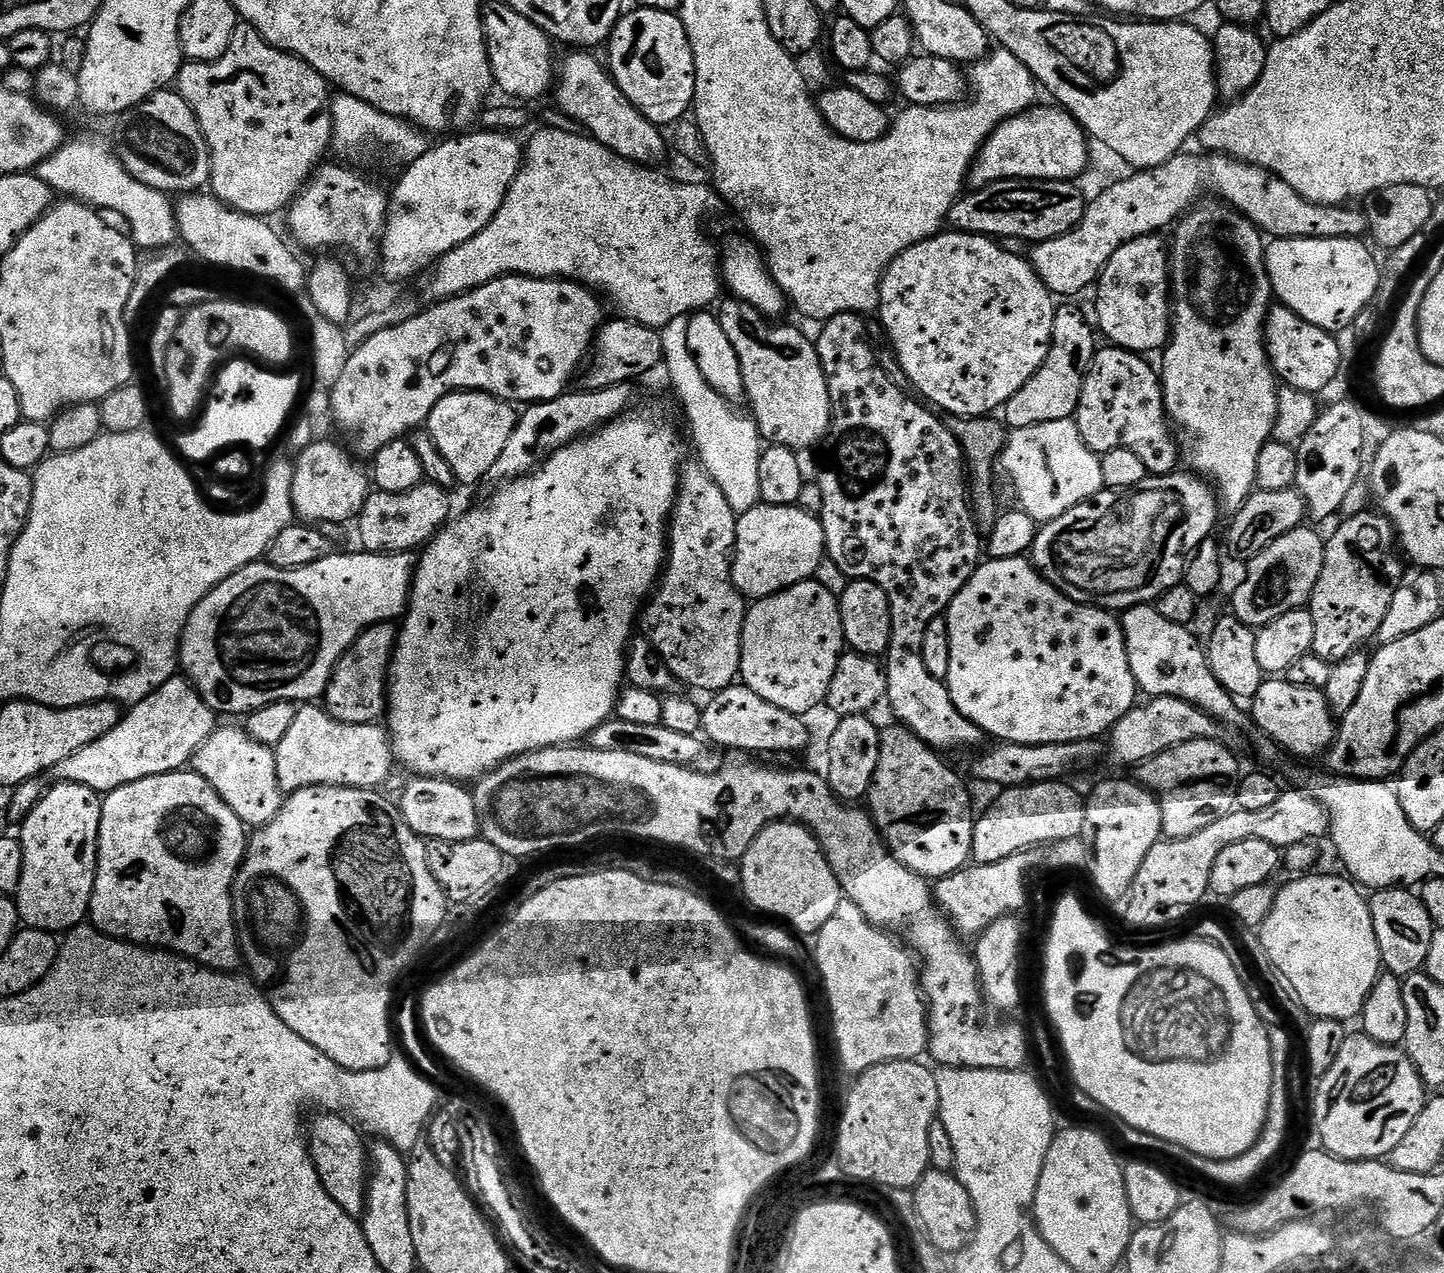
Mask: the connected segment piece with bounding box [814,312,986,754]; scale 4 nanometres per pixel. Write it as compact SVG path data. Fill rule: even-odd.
M843 312L837 316L832 316L830 319L823 321L821 328L824 329L821 330L820 337L815 337L814 340L820 365L826 374L826 386L830 390L830 402L832 403L832 427L826 437L826 445L828 444L829 448L828 461L824 464L824 473L818 477L818 483L822 490L822 510L818 519L824 525L826 556L827 559L833 560L850 578L874 582L878 586L882 586L882 590L888 595L890 610L892 611L892 629L890 630L890 642L883 666L888 683L886 704L892 707L893 714L900 719L897 721L903 727L911 730L923 744L935 748L941 754L960 752L963 748L977 747L976 749L979 749L985 743L983 740L986 740L986 734L981 728L974 726L974 722L970 722L960 713L958 706L954 706L954 702L950 698L947 683L934 678L934 674L930 674L930 670L926 670L926 662L922 662L922 638L926 634L926 626L930 626L930 622L934 622L934 618L944 616L947 613L948 607L952 605L953 598L960 593L962 586L966 586L970 582L972 573L976 571L982 560L982 537L980 531L976 528L976 518L972 515L970 492L966 487L964 451L958 446L954 434L950 434L950 430L944 425L943 419L935 411L929 410L919 399L916 399L917 401L911 400L876 365L876 356L872 353L871 346L864 341L864 324L860 320L863 319L855 312Z

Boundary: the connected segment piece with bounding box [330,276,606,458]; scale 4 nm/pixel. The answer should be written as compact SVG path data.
M500 276L496 280L486 282L480 288L475 288L473 292L463 292L460 296L433 303L428 306L432 308L425 307L417 312L414 318L410 318L398 326L378 330L378 334L366 338L366 342L362 342L362 346L349 351L348 360L342 368L341 374L338 375L338 380L330 386L330 392L332 392L330 407L335 427L341 428L348 435L346 444L353 457L371 458L378 454L378 450L382 450L382 446L386 446L386 442L394 442L407 437L413 430L427 425L428 415L434 410L437 402L452 392L485 392L491 396L497 396L499 400L507 400L516 406L531 406L539 404L541 400L558 398L564 395L566 389L571 385L568 383L575 378L576 371L578 371L578 376L582 365L589 359L600 325L605 323L606 315L604 316L604 308L600 305L599 299L601 300L601 297L593 289L586 288L583 284L577 284L574 280L559 278L543 280L537 276Z

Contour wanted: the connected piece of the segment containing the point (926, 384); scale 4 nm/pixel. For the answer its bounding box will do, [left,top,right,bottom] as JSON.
[878,230,1058,417]

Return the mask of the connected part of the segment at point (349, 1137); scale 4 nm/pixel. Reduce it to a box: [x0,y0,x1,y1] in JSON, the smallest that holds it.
[306,1110,370,1217]

